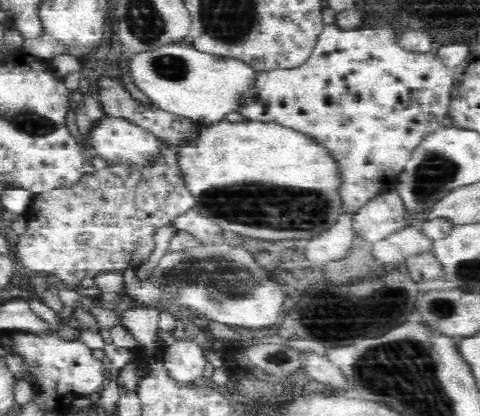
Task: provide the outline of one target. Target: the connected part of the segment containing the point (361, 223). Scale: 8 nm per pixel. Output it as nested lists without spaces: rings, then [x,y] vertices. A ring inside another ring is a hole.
[[[396,189],[377,195],[355,215],[355,232],[367,241],[379,243],[407,227],[405,204]]]

